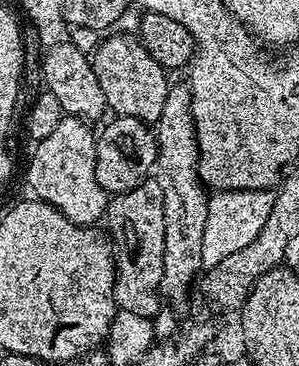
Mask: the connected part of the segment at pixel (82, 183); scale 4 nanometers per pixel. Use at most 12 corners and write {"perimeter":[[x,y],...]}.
{"perimeter":[[65,116],[34,143],[27,186],[78,226],[109,196],[96,131]]}

